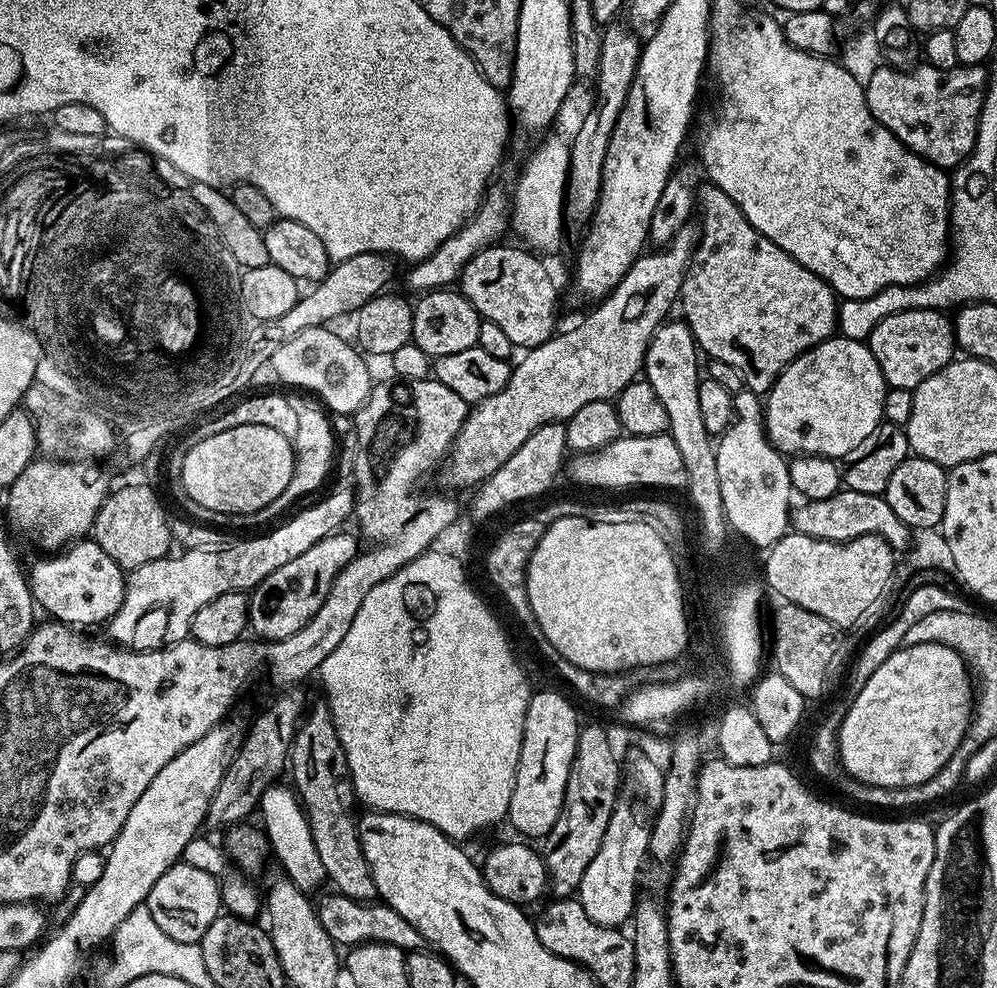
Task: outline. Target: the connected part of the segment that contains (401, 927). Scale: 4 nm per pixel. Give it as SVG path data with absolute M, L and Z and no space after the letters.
M335 890L329 891L329 893L329 896L321 895L319 897L321 900L317 899L315 906L318 922L322 922L322 930L326 930L326 934L330 934L333 944L337 946L389 944L398 946L406 954L421 951L425 947L426 941L421 932L410 922L406 922L406 918L402 918L402 914L398 914L398 910L394 910L388 904L383 902L363 904L357 900L346 898Z

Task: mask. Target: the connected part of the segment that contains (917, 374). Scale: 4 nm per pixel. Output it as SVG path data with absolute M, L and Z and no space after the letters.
M915 308L890 314L867 338L868 349L874 354L874 362L884 375L888 388L910 388L915 390L930 374L938 374L957 355L956 329L943 311L934 308Z

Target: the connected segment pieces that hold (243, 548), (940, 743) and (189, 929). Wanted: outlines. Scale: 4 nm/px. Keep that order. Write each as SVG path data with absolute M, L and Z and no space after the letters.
M351 483L340 484L329 496L321 495L317 504L301 510L297 516L289 515L285 524L277 523L267 530L261 531L261 536L252 536L249 540L229 542L225 548L189 548L180 557L172 558L168 555L161 560L146 562L145 565L129 571L124 585L124 597L113 614L111 620L107 621L107 639L111 643L130 648L133 652L155 652L161 648L167 648L169 644L177 644L179 640L189 639L192 631L192 619L206 602L214 602L218 594L230 594L231 592L247 593L260 585L262 578L274 574L278 566L286 566L298 554L310 550L314 542L331 536L332 533L341 531L344 524L349 523L356 507L356 490Z
M909 644L897 648L894 654L890 654L890 658L886 658L886 662L882 662L882 666L878 666L878 670L874 670L874 674L870 674L866 686L862 686L862 690L856 696L851 697L850 703L852 705L849 706L844 721L840 720L838 724L839 762L843 771L858 782L866 783L870 787L913 788L919 784L925 784L930 778L934 778L934 774L938 774L938 770L942 770L942 766L946 766L946 762L950 762L950 758L954 754L954 750L958 750L962 738L968 735L968 725L971 724L974 715L974 684L970 679L968 665L950 646Z
M177 862L173 868L166 870L166 874L162 874L162 878L158 878L158 882L154 882L154 890L150 890L146 903L150 914L154 914L154 922L158 922L170 938L199 944L210 922L221 915L222 884L217 877L206 874L206 870L198 870L198 866Z

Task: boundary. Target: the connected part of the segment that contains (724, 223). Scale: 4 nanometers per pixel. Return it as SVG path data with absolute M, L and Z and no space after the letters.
M708 182L699 189L698 192L698 227L700 230L700 240L696 243L696 251L692 254L692 263L688 265L688 272L684 275L682 290L678 301L679 307L684 307L682 319L688 328L694 334L697 349L701 353L705 352L705 357L714 358L721 362L726 362L741 375L745 389L759 394L767 394L772 389L772 384L776 377L779 376L787 364L794 362L803 352L810 352L816 348L822 341L828 339L837 331L836 326L836 309L838 307L838 297L828 283L820 276L814 275L806 266L802 266L786 250L779 248L770 238L761 234L752 223L744 217L742 210L730 199L728 195L717 188L715 184Z

